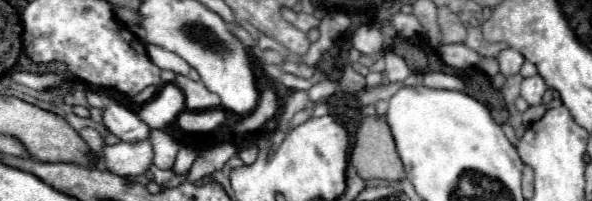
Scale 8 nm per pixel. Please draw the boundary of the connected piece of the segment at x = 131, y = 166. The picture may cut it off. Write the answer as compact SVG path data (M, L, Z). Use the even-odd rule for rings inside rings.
M149 139L137 141L137 143L117 143L107 145L103 149L103 165L107 171L131 177L131 175L143 175L153 159L153 145Z

